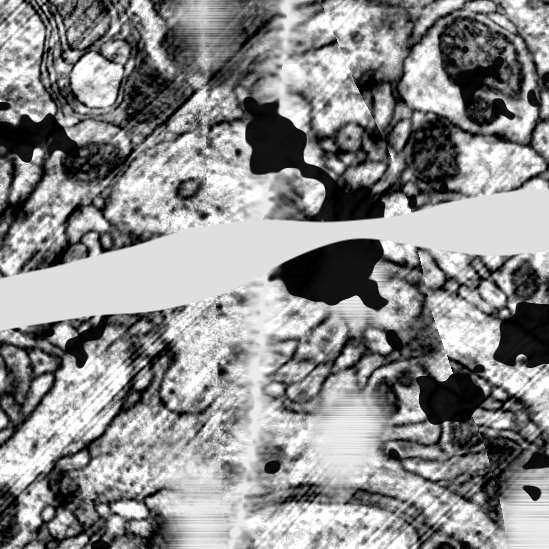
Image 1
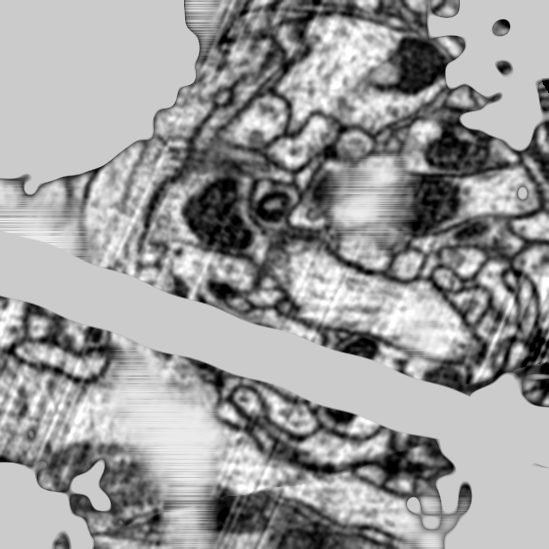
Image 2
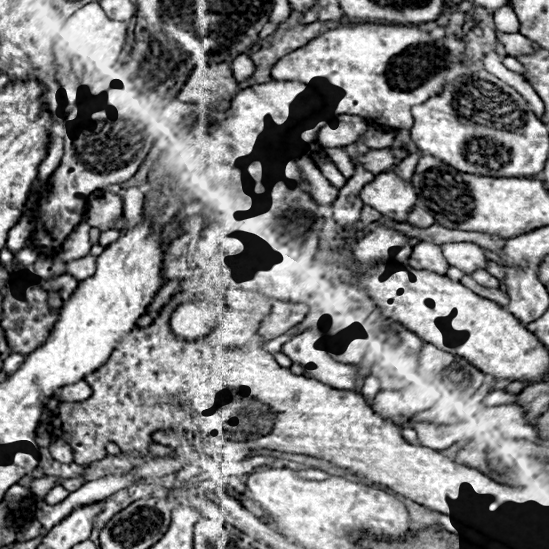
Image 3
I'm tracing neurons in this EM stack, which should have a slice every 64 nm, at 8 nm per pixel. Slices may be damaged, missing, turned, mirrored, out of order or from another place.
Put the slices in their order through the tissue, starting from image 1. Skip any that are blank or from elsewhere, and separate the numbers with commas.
1, 3, 2

